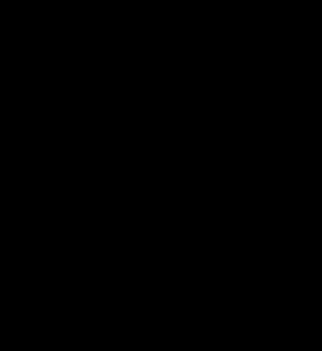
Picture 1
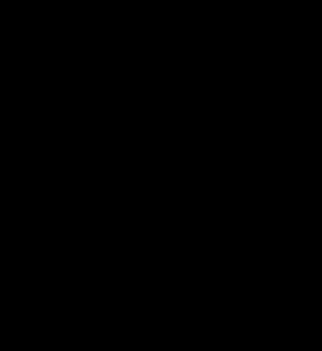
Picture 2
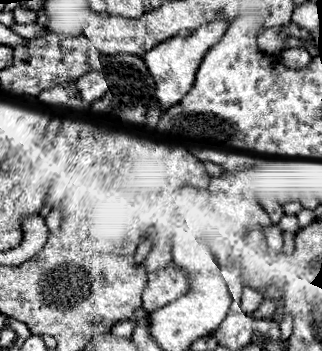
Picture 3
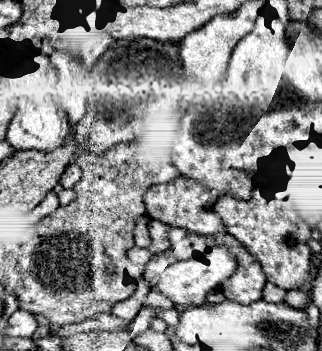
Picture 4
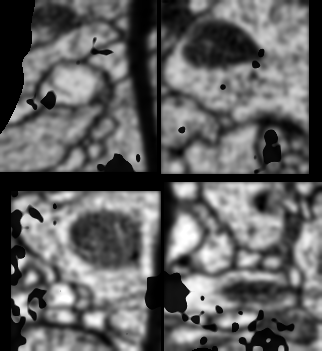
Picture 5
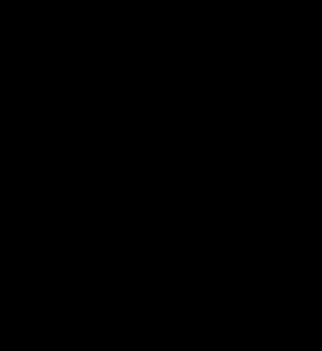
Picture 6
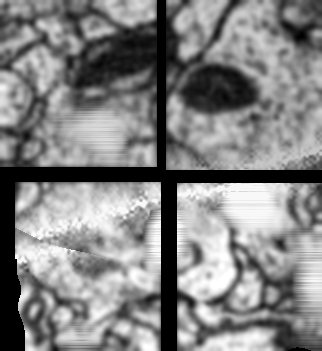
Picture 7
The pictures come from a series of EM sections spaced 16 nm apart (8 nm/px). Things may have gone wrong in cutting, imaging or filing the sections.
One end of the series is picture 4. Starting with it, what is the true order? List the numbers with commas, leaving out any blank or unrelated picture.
4, 5, 3, 7

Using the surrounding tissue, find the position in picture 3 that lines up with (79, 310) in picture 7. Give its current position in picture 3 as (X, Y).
(50, 344)

